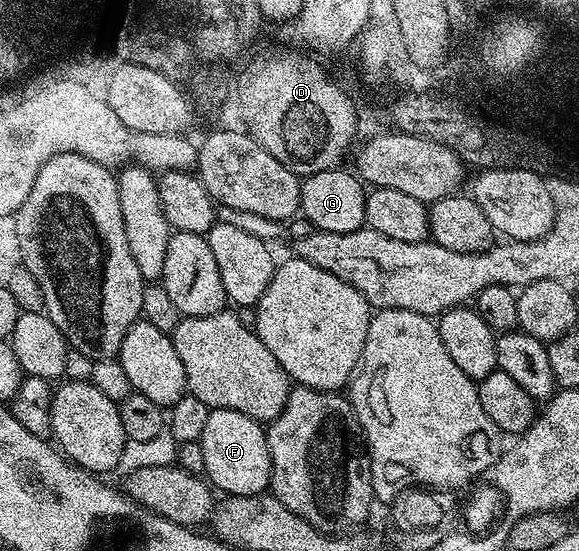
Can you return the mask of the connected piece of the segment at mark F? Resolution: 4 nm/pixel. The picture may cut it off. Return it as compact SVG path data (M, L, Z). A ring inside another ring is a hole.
M211 410L198 444L205 456L203 474L216 491L224 490L222 493L227 496L253 496L270 487L271 457L267 432L249 416L232 410Z

